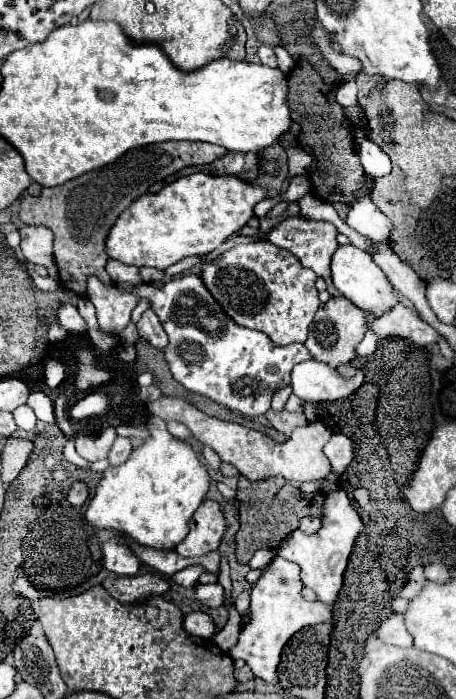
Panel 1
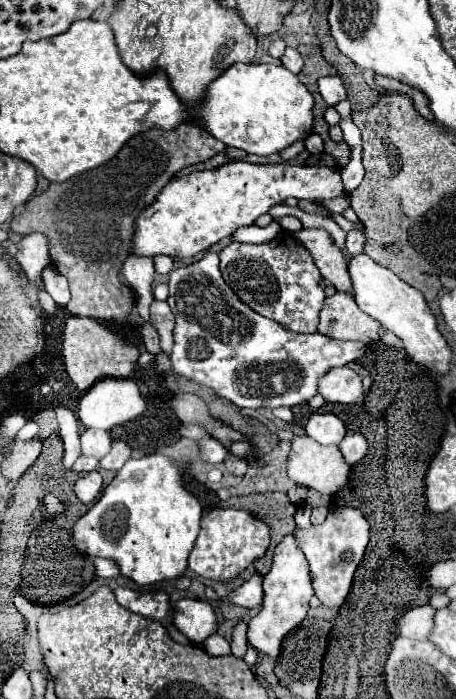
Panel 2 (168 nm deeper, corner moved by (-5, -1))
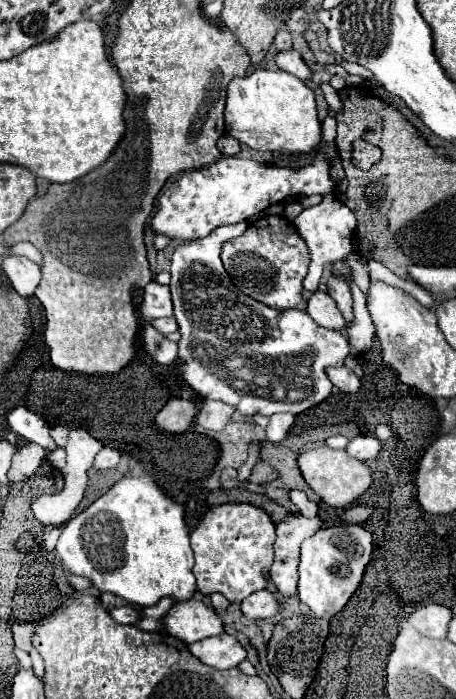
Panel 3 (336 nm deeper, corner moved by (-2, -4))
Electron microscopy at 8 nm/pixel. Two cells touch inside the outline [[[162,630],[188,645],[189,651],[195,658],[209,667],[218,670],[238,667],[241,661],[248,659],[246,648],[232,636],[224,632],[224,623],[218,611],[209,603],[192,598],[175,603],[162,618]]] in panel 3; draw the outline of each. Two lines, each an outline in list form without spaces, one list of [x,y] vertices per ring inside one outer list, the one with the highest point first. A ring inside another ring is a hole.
[[[192,598],[175,603],[162,618],[162,630],[188,646],[224,633],[218,611],[209,603]]]
[[[227,632],[191,643],[188,648],[199,661],[218,670],[238,667],[241,661],[248,659],[246,648],[239,643],[235,636]]]

